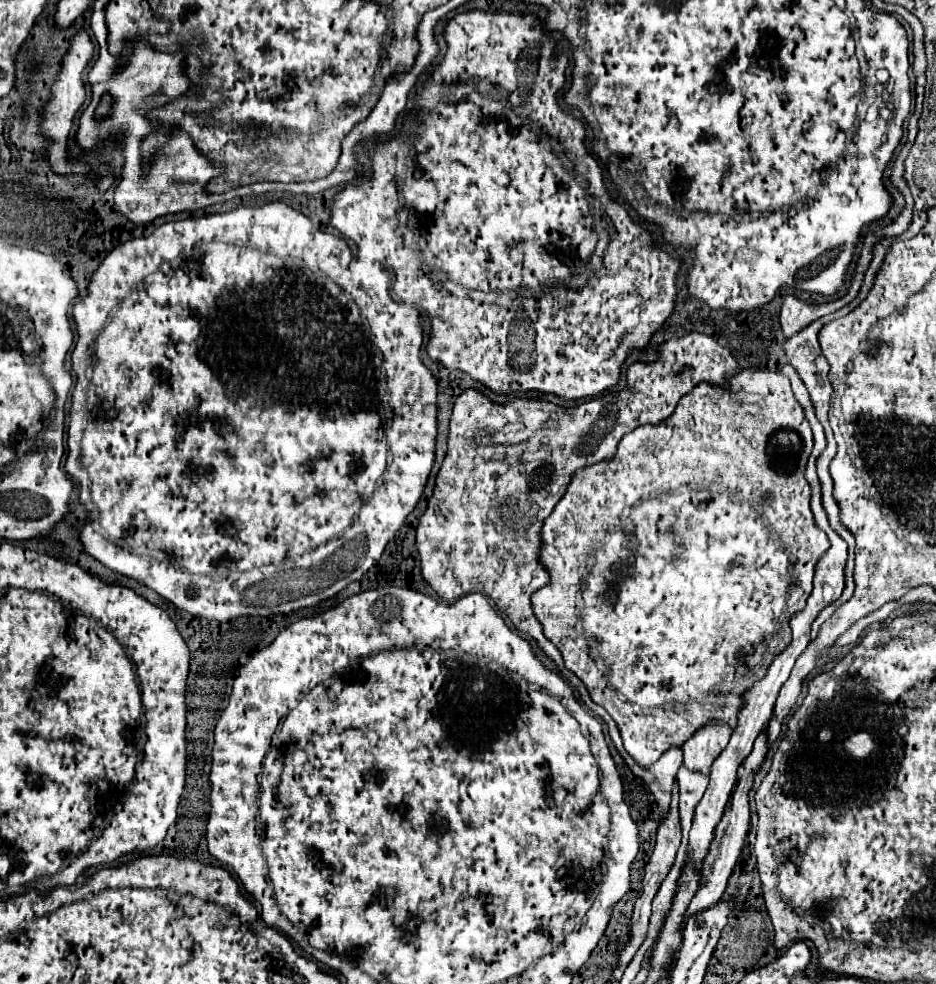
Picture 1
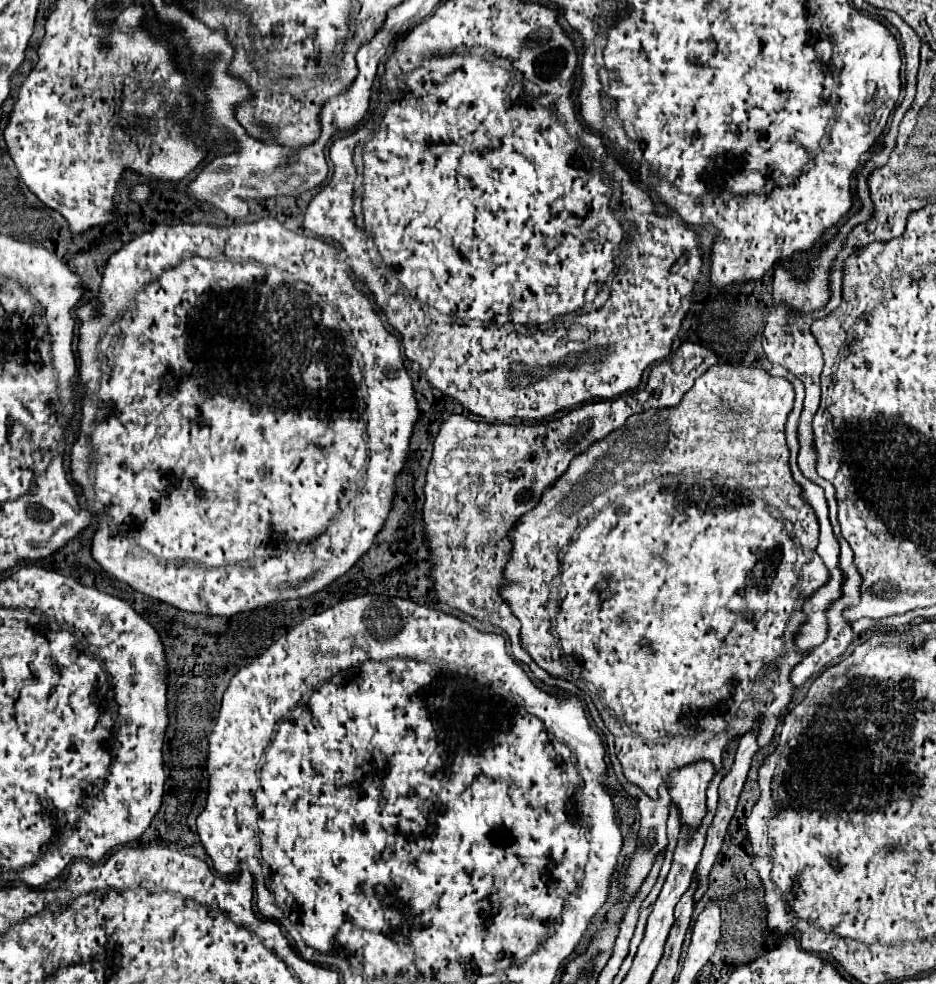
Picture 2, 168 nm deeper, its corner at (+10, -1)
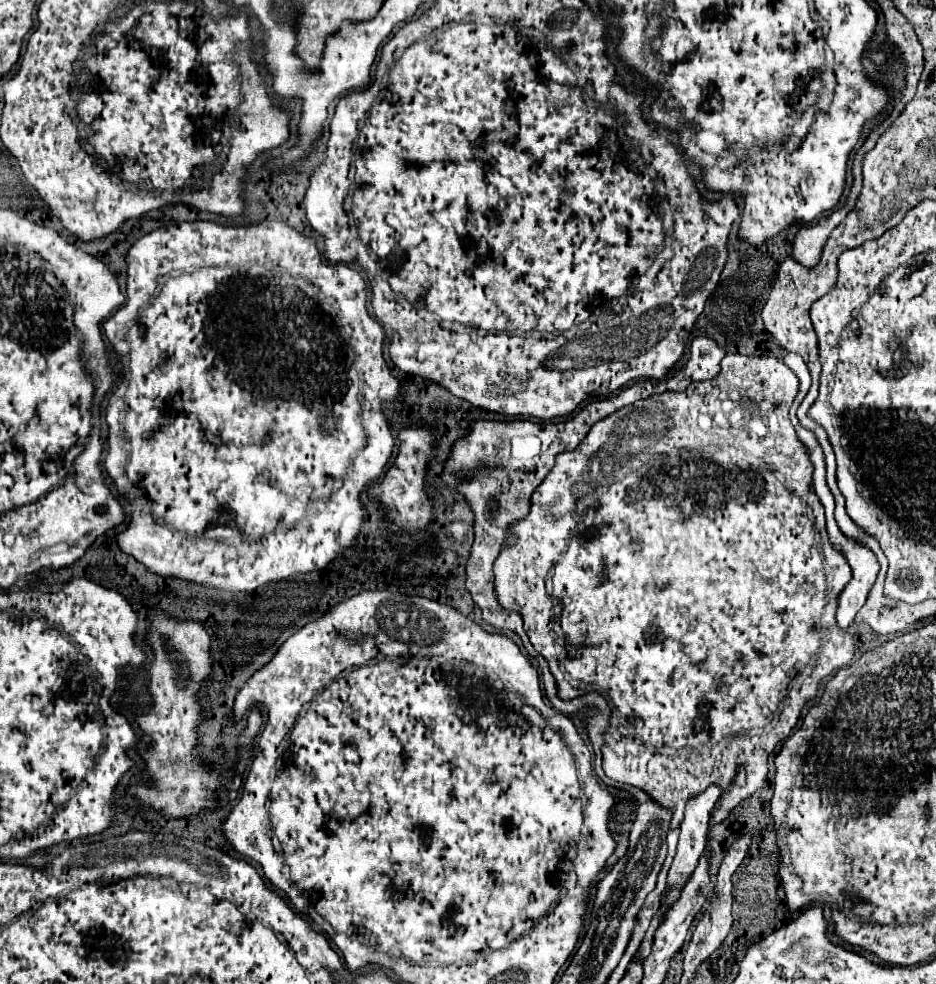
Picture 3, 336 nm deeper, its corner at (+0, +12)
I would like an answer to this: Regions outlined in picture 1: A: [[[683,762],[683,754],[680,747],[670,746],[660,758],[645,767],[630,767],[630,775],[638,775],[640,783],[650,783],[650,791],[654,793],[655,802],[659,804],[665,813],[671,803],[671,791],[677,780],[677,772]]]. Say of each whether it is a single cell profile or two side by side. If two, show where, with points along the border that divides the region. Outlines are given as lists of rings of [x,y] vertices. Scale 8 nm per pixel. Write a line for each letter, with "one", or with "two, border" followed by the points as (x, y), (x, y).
A: one

